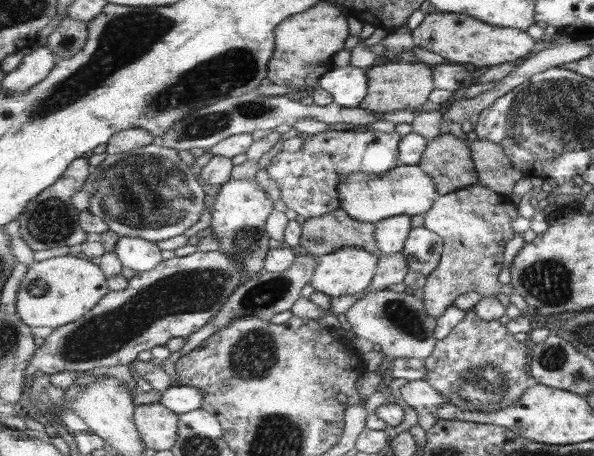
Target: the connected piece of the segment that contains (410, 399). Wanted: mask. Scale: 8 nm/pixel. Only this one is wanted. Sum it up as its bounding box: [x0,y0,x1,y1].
[398,379,451,432]

